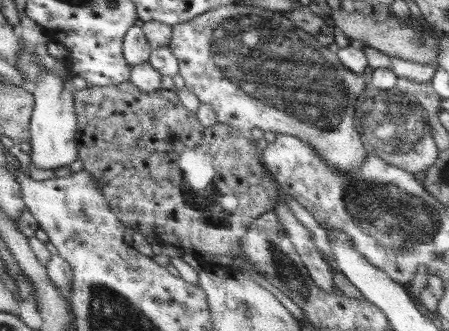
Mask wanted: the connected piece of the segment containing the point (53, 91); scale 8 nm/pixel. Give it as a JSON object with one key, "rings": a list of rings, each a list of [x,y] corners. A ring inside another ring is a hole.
{"rings":[[[66,71],[67,81],[63,81],[61,77],[53,72],[44,72],[37,80],[35,87],[31,89],[31,94],[35,96],[35,109],[32,111],[31,119],[31,164],[39,170],[56,169],[60,167],[69,167],[78,160],[77,149],[77,116],[75,115],[75,100],[73,96],[75,89],[71,79],[73,74]]]}

